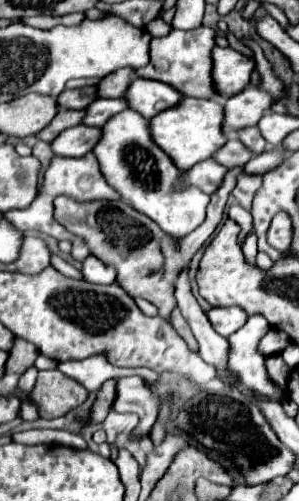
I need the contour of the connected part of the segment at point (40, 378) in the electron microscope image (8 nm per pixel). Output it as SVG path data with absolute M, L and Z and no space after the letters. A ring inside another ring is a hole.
M57 369L39 371L31 399L39 405L43 419L55 419L79 407L87 399L87 391Z

